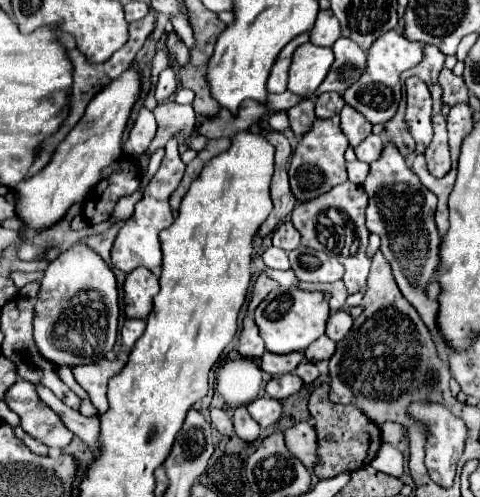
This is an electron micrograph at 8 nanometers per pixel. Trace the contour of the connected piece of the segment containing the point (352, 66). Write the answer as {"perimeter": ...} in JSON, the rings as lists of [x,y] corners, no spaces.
{"perimeter":[[[342,36],[332,46],[332,50],[336,54],[336,60],[332,64],[332,70],[328,72],[328,78],[322,82],[322,86],[320,86],[320,90],[316,94],[322,94],[322,92],[338,92],[338,94],[342,94],[364,72],[366,52],[354,40]]]}

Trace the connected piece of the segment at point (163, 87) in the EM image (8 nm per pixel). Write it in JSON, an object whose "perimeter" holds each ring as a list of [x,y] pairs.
{"perimeter":[[[170,54],[170,68],[166,68],[162,74],[160,74],[160,82],[158,82],[158,86],[156,86],[156,100],[162,100],[162,98],[166,98],[166,96],[170,96],[170,94],[174,94],[176,92],[176,70],[172,68],[174,66],[174,54]]]}

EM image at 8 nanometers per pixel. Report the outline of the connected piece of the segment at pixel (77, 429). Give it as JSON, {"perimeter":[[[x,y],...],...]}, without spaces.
{"perimeter":[[[36,384],[36,392],[60,416],[60,420],[92,448],[92,452],[100,452],[100,448],[98,448],[100,446],[100,440],[98,440],[100,438],[100,420],[98,418],[86,418],[78,410],[68,408],[60,398],[54,396],[52,390],[48,390],[42,384]]]}

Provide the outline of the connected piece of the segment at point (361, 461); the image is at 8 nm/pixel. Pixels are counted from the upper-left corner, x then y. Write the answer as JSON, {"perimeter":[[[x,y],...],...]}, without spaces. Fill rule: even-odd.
{"perimeter":[[[322,384],[310,396],[310,414],[320,438],[320,466],[316,466],[314,474],[320,480],[334,478],[342,472],[354,472],[358,468],[368,466],[376,456],[378,448],[382,446],[380,428],[366,414],[362,414],[360,408],[330,402],[328,392],[330,392],[330,386]]]}

